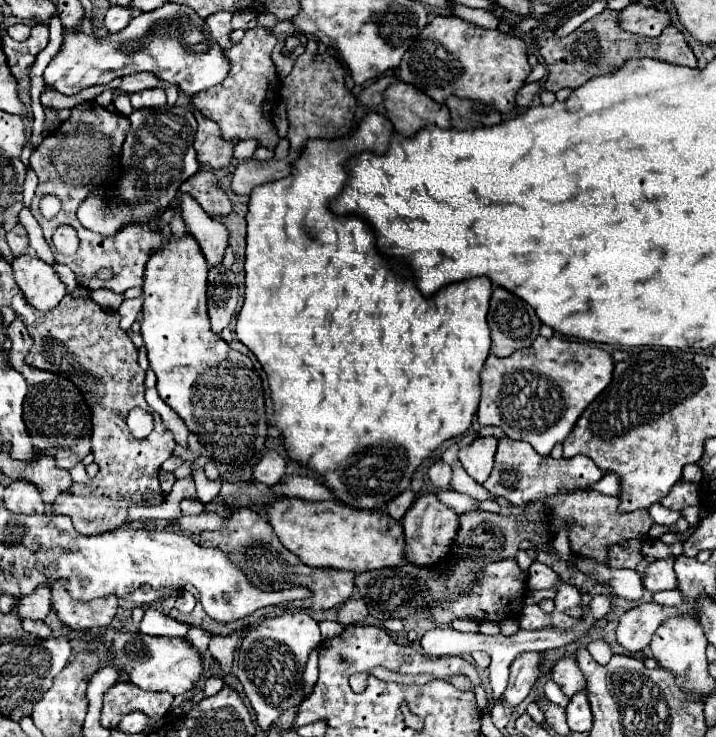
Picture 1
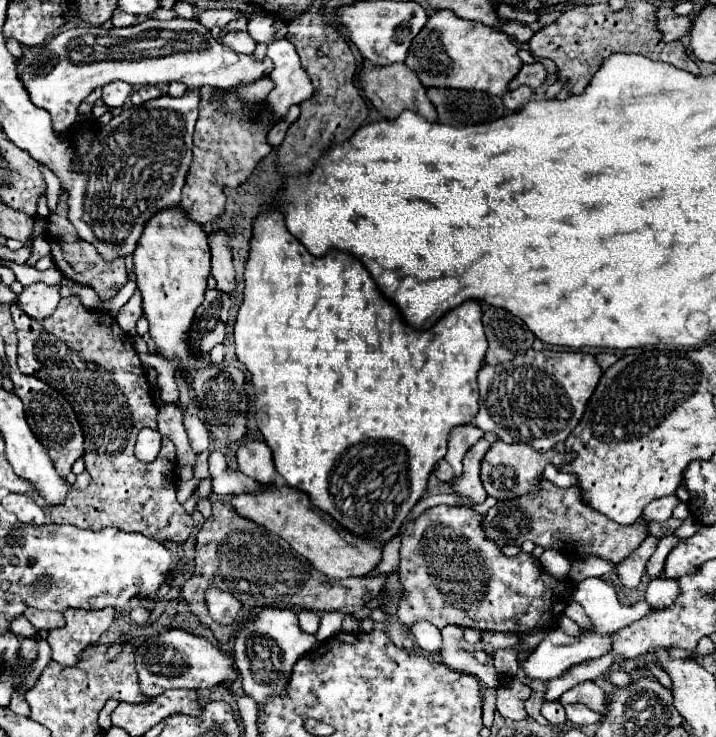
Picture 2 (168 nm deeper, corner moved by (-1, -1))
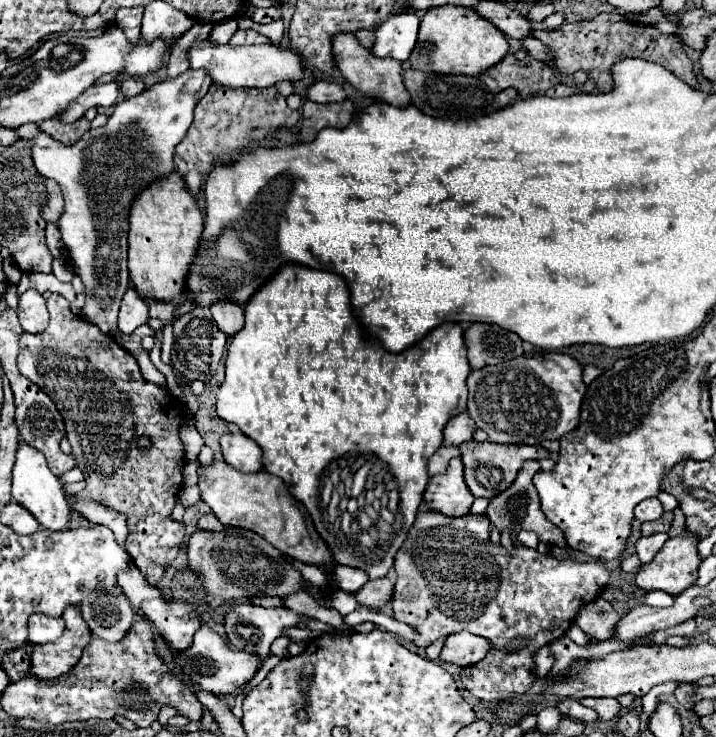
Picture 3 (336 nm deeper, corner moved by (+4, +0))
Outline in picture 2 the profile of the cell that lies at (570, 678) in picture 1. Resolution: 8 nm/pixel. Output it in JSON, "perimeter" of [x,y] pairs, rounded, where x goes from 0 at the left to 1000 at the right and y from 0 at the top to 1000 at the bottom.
{"perimeter":[[[818,924],[818,927],[810,927],[799,935],[793,935],[785,946],[782,946],[785,957],[796,957],[796,954],[813,954],[818,959],[824,959],[827,965],[835,965],[841,973],[849,967],[849,959],[846,959],[846,943],[844,938],[827,927],[827,924]]]}

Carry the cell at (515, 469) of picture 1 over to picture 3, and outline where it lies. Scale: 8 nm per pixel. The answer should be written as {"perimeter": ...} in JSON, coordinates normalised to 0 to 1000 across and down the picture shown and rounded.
{"perimeter":[[[649,600],[644,611],[644,621],[649,630],[649,654],[661,673],[675,673],[680,678],[691,676],[703,665],[708,665],[716,651],[722,649],[733,624],[753,624],[767,621],[767,611],[756,605],[736,605],[736,602],[691,602],[691,600]]]}

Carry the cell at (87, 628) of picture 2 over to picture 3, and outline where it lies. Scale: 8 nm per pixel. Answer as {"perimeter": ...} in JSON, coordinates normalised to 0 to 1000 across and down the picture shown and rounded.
{"perimeter":[[[96,822],[88,830],[91,858],[80,871],[52,874],[43,887],[43,909],[52,920],[80,920],[96,912],[113,893],[116,879],[127,868],[127,855],[113,836],[110,822]]]}

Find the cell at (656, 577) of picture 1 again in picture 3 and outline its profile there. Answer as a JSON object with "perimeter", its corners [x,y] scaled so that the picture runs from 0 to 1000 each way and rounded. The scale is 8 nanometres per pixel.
{"perimeter":[[[909,725],[904,730],[892,730],[892,735],[887,741],[890,741],[890,754],[892,754],[895,765],[909,763],[932,733],[934,733],[934,725]]]}

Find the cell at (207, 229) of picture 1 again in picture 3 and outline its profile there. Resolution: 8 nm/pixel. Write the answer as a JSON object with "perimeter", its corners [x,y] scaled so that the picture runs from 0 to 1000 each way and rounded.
{"perimeter":[[[306,404],[295,410],[295,426],[303,442],[317,453],[325,456],[339,442],[339,415],[328,412],[325,407]]]}

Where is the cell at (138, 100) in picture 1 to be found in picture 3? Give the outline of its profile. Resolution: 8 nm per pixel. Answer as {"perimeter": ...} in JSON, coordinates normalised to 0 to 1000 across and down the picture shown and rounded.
{"perimeter":[[[175,106],[172,111],[169,111],[169,128],[175,130],[175,133],[186,133],[186,130],[191,130],[191,128],[197,128],[197,125],[203,125],[203,114],[200,114],[200,109],[194,106]]]}

